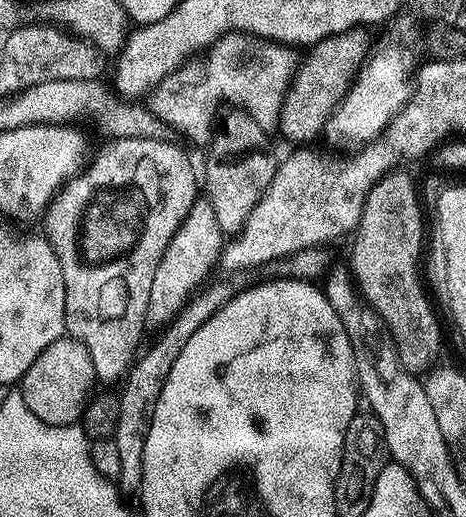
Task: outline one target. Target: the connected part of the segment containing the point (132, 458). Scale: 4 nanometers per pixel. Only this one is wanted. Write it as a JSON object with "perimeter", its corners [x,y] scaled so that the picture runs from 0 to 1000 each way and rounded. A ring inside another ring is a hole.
{"perimeter":[[[459,540],[416,565],[408,580],[393,592],[386,607],[339,648],[345,652],[288,694],[283,712],[277,714],[258,745],[262,750],[255,754],[251,828],[238,847],[247,855],[247,863],[255,863],[258,907],[255,925],[247,934],[262,954],[292,954],[300,946],[307,925],[307,863],[315,855],[315,832],[328,807],[333,778],[341,778],[350,739],[358,739],[358,723],[367,716],[376,692],[384,692],[393,669],[401,669],[401,654],[410,654],[410,646],[418,646],[418,638],[427,638],[427,631],[436,631],[436,623],[444,623],[444,615],[453,615],[470,598],[487,592],[487,584],[496,584],[496,576],[513,563],[513,551],[500,544],[504,540],[483,540],[491,542],[461,544],[464,540]]]}

